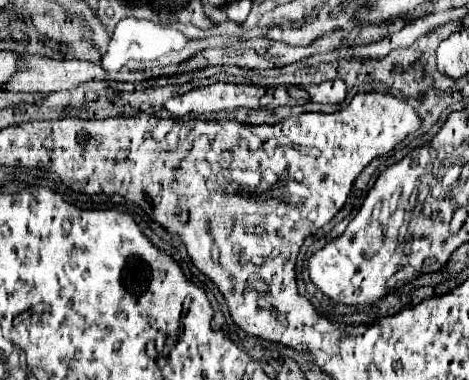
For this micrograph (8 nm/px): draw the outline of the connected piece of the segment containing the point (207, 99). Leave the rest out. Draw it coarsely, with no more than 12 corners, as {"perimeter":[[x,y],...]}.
{"perimeter":[[216,82],[168,100],[182,118],[188,112],[260,108],[266,88]]}

